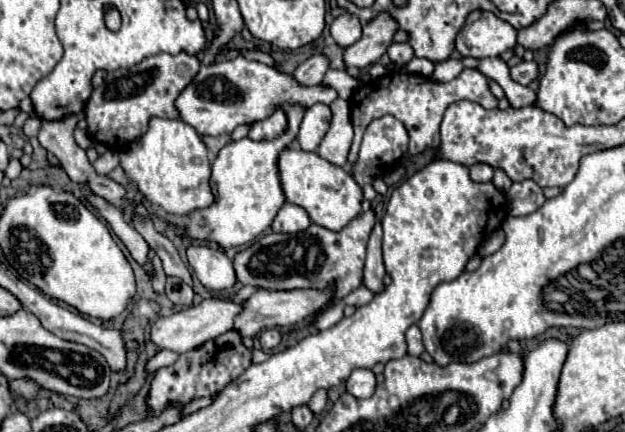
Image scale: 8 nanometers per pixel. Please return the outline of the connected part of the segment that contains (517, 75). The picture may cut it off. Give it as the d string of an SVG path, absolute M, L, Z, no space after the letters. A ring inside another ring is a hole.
M521 61L511 69L511 79L521 85L529 85L537 77L539 77L539 65L535 61Z

